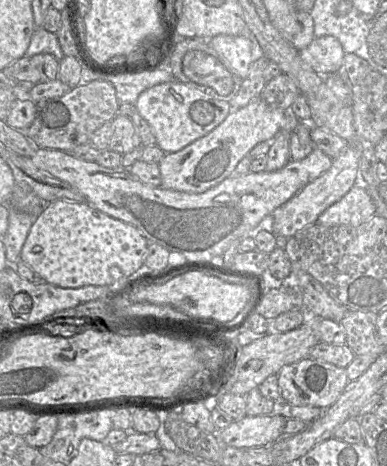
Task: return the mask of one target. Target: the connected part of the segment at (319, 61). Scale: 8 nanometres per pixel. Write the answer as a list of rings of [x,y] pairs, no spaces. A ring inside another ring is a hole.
[[[331,35],[315,37],[308,47],[300,50],[302,60],[323,76],[339,73],[345,54],[339,40]]]

